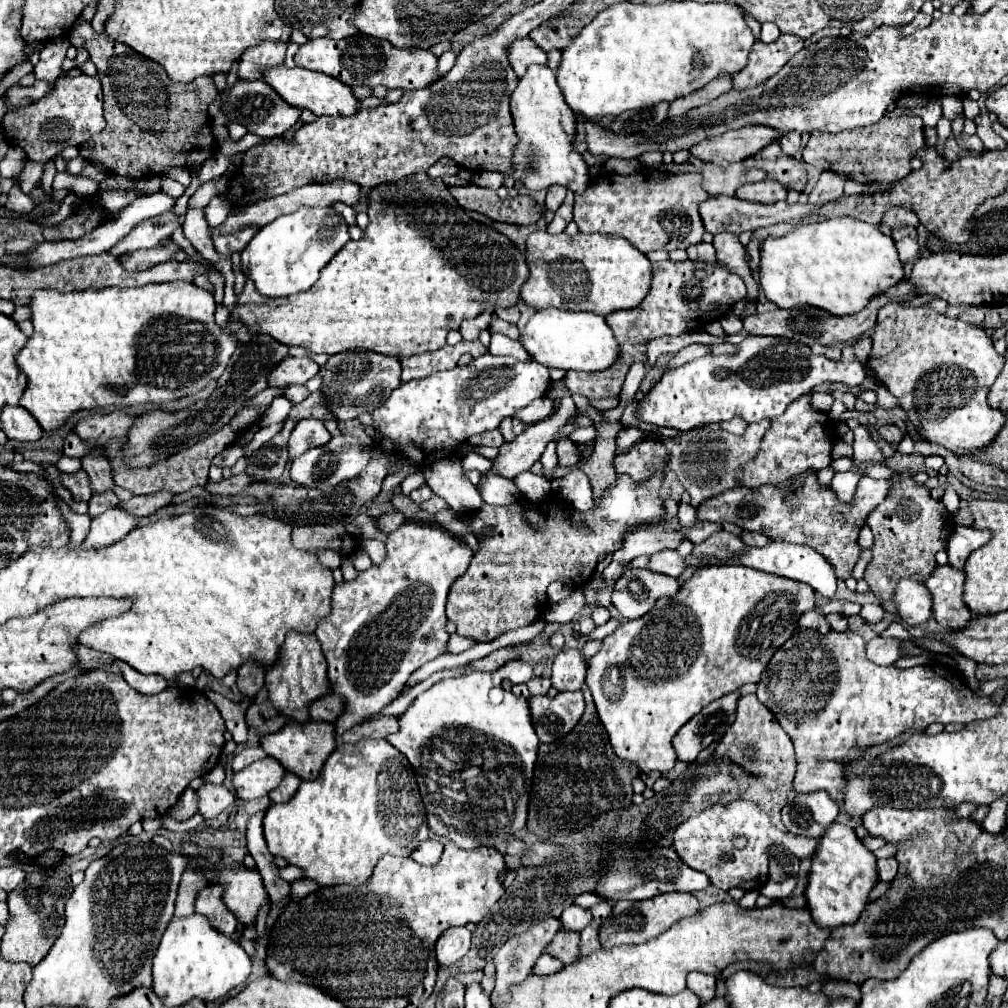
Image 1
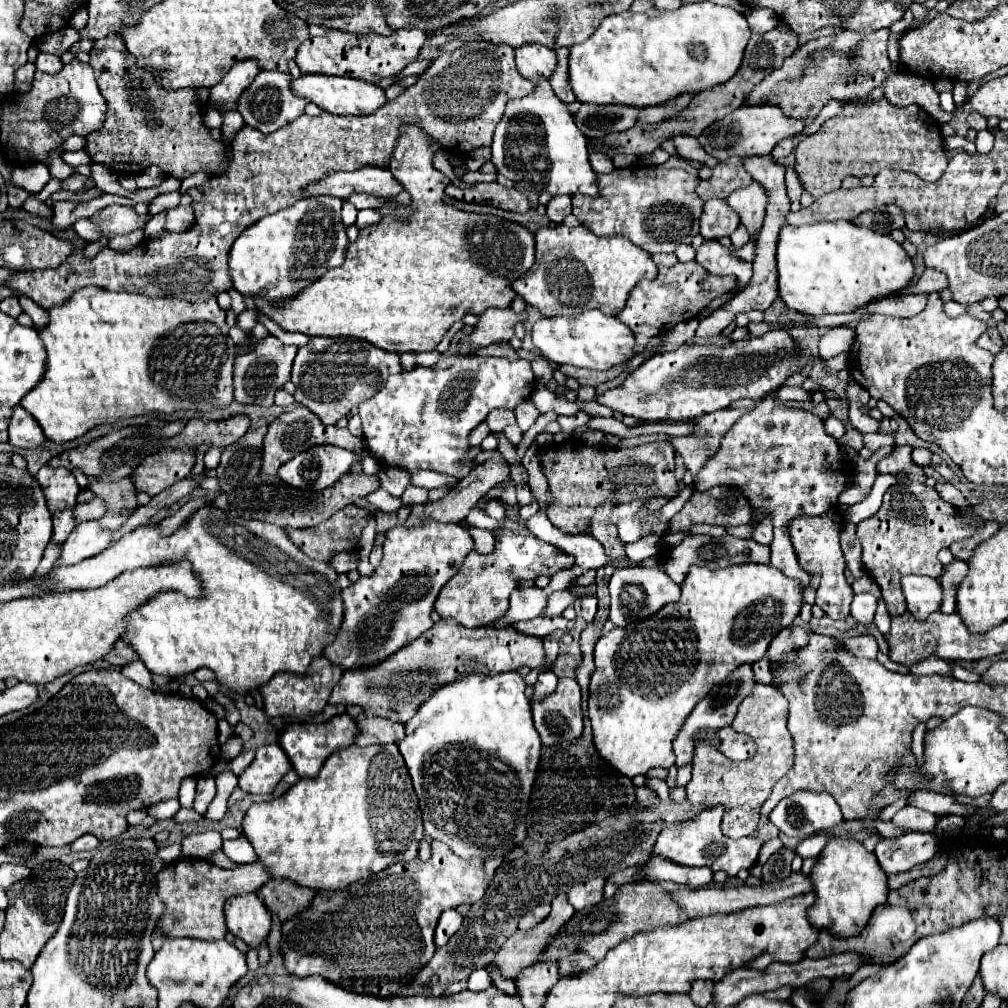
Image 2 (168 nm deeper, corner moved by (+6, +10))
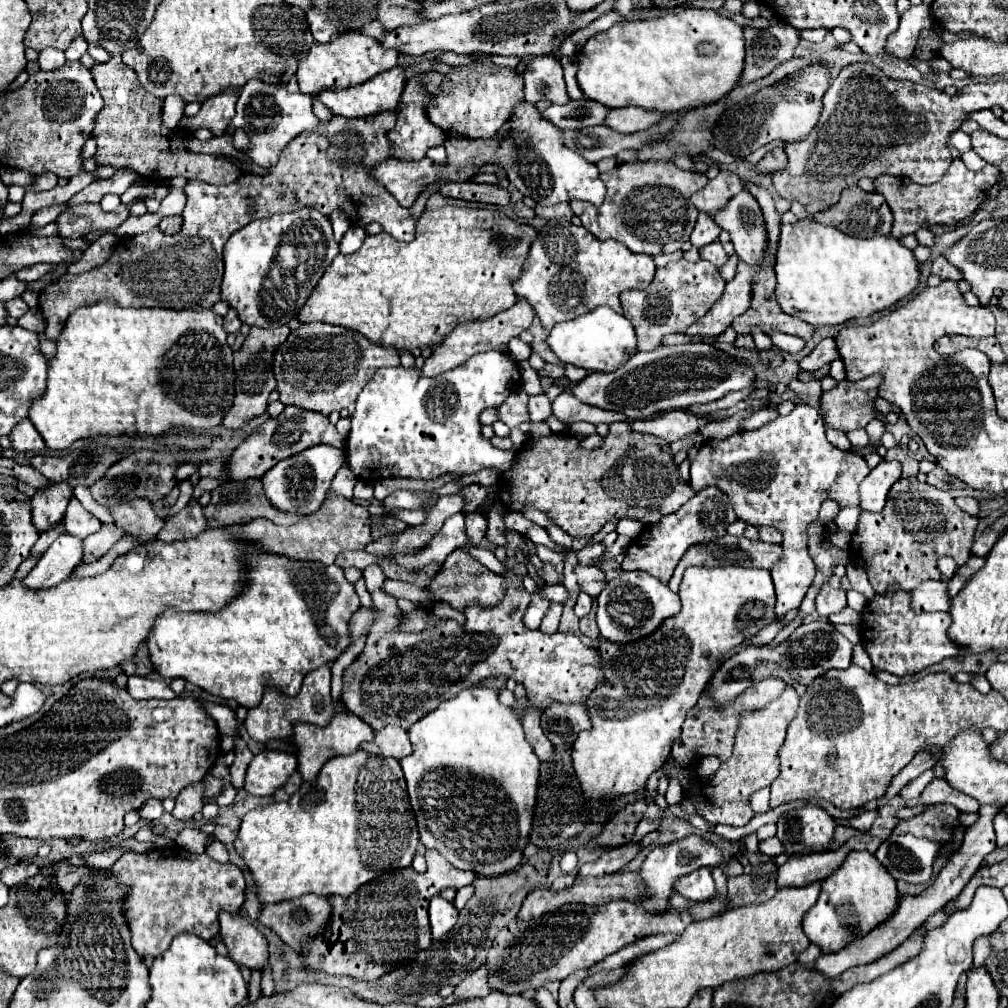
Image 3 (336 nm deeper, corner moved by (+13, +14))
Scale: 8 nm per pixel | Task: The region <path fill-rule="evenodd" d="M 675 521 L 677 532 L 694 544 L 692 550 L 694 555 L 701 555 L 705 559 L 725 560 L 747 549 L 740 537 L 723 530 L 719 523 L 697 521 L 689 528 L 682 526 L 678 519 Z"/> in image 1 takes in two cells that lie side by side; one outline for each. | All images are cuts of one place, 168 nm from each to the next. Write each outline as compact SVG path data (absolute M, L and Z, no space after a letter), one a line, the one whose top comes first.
M678 519L676 521L677 532L684 537L684 539L690 540L692 544L700 544L704 542L710 535L719 532L722 526L719 523L708 522L708 521L697 521L694 526L686 527L682 526Z
M720 530L710 535L704 542L695 544L692 552L694 555L705 557L705 559L725 560L730 559L731 556L737 556L744 549L747 549L747 546L740 540L740 537L734 536L726 530Z

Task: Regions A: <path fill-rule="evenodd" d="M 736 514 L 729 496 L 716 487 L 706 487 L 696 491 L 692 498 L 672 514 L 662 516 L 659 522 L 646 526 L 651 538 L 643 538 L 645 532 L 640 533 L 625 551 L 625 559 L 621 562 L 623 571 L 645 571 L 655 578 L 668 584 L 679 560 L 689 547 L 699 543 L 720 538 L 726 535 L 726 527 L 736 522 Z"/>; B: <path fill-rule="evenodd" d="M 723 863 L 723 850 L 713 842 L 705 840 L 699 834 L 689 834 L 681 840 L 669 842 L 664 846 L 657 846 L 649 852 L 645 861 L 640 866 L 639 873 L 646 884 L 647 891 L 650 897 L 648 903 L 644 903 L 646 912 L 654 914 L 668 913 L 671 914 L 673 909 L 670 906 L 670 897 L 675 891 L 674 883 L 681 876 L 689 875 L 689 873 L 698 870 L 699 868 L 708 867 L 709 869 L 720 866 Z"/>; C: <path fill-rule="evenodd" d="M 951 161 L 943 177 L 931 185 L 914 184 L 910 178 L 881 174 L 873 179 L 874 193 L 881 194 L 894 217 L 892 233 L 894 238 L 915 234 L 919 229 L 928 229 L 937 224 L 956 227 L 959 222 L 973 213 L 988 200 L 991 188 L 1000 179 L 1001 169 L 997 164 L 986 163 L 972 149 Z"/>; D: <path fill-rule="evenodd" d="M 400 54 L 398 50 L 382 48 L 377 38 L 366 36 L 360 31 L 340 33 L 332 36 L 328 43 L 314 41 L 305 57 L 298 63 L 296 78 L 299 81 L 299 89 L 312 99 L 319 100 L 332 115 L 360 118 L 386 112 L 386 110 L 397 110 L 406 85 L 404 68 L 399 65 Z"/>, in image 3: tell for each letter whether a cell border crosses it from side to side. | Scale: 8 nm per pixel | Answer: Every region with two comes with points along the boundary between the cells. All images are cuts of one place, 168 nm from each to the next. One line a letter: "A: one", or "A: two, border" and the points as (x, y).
A: one
B: one
C: two, border (960, 158), (973, 170), (982, 167), (985, 162)
D: two, border (398, 65), (381, 71), (355, 86), (320, 89), (312, 97)

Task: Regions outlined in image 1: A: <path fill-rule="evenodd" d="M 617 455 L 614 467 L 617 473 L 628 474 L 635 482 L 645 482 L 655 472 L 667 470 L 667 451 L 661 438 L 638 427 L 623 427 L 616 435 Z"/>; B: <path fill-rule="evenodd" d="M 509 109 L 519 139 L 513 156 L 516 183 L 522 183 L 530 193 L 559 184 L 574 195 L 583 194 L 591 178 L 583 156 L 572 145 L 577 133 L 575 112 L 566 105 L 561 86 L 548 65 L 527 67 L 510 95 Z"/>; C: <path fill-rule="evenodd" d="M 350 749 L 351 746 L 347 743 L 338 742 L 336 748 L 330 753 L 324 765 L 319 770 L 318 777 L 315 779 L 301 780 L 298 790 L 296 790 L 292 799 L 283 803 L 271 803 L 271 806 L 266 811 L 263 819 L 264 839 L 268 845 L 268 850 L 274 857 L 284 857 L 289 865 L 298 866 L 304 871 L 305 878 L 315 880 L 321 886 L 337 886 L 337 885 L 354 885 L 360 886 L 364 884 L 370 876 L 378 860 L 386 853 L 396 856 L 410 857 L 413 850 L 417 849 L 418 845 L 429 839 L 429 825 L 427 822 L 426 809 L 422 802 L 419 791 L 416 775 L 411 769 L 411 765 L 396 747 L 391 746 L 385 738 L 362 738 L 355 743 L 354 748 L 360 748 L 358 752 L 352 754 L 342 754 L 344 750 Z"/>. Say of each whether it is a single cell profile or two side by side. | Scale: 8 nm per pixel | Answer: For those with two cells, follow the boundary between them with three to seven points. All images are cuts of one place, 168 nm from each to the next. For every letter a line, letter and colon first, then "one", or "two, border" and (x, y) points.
A: two, border (659, 438), (655, 436), (644, 437), (636, 441), (628, 449), (618, 452)
B: one
C: one

